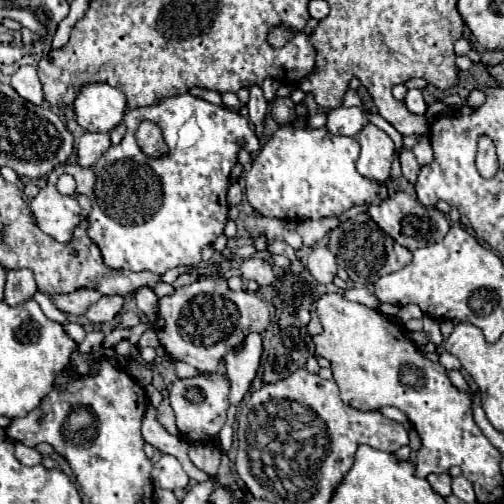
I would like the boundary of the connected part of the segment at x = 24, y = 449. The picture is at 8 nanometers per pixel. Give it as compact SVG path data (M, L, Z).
M15 444L15 458L25 464L25 466L35 466L41 462L41 454L35 450L35 448L29 448L29 446L23 446L23 444Z

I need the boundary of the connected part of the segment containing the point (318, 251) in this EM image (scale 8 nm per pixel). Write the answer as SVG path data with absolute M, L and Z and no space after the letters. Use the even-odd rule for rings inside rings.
M315 246L313 252L309 254L309 262L307 268L311 272L311 276L321 282L321 284L329 284L333 282L335 274L337 274L337 262L335 256L329 252L327 246Z

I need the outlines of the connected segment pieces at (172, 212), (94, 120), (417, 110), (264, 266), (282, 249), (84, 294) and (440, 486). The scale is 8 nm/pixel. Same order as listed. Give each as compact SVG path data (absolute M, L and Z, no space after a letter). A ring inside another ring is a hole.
M191 94L169 96L159 100L159 104L145 108L129 108L125 112L125 126L127 126L127 136L119 144L111 146L93 166L83 168L75 162L59 164L47 176L47 184L29 204L39 228L57 242L67 244L71 240L73 230L83 220L87 220L89 222L87 236L99 246L105 266L115 270L129 270L129 272L147 270L161 276L177 266L199 266L201 248L205 244L215 242L215 238L223 234L223 228L227 224L227 210L229 210L227 186L229 186L231 168L237 162L237 152L241 148L245 148L247 152L257 152L261 148L259 138L255 136L255 132L249 128L249 122L239 112L229 112L221 106L209 104L207 100L195 98ZM145 120L155 122L161 128L164 142L169 148L169 152L160 158L147 156L135 140L137 126ZM61 174L71 174L75 178L77 182L75 196L59 194L57 178ZM77 194L85 194L93 202L93 208L85 218L81 218L81 208L77 208Z
M107 82L83 84L73 100L77 124L89 132L113 130L123 120L125 108L125 94Z
M409 90L407 96L405 96L405 106L407 106L413 114L425 114L427 104L423 102L421 90Z
M259 256L245 258L241 262L241 276L247 278L247 280L255 280L261 286L267 286L267 284L271 284L275 280L273 266L267 260L259 258Z
M273 240L273 242L269 244L269 252L273 252L273 254L283 254L283 256L287 256L289 260L295 260L295 250L293 250L287 242L283 242L283 240Z
M81 288L81 290L71 292L71 294L53 296L53 302L55 302L55 306L57 306L59 310L69 312L69 314L73 314L73 316L81 316L81 314L85 314L87 308L89 308L91 304L95 304L99 298L101 298L99 292Z
M429 474L427 480L429 480L431 488L433 488L439 496L447 498L447 496L451 494L451 476L449 476L449 474Z

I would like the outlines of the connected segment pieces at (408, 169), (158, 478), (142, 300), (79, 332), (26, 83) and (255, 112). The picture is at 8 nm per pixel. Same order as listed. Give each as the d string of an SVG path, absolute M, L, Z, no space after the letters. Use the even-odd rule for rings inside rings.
M401 146L401 150L399 150L399 162L401 162L401 168L403 168L403 176L411 184L415 184L415 180L419 176L419 164L417 164L415 154L407 146Z
M161 456L159 462L153 464L151 480L155 488L167 490L183 490L189 486L189 476L185 474L181 462L175 456Z
M139 288L135 292L135 298L141 304L141 312L145 312L151 320L155 320L155 306L153 304L157 304L157 296L149 288Z
M65 322L65 324L63 324L63 330L65 330L65 334L67 334L75 344L81 344L86 336L85 330L83 330L79 324L75 324L75 322Z
M21 66L11 76L11 86L15 88L15 92L21 98L25 98L31 104L43 104L45 102L45 94L41 90L37 68L33 68L33 66Z
M257 84L249 86L247 110L249 110L249 120L255 124L257 136L263 134L263 118L265 118L265 114L267 114L267 108L269 108L269 104L267 104L267 100L265 100L265 96L263 96L261 86L257 86Z

